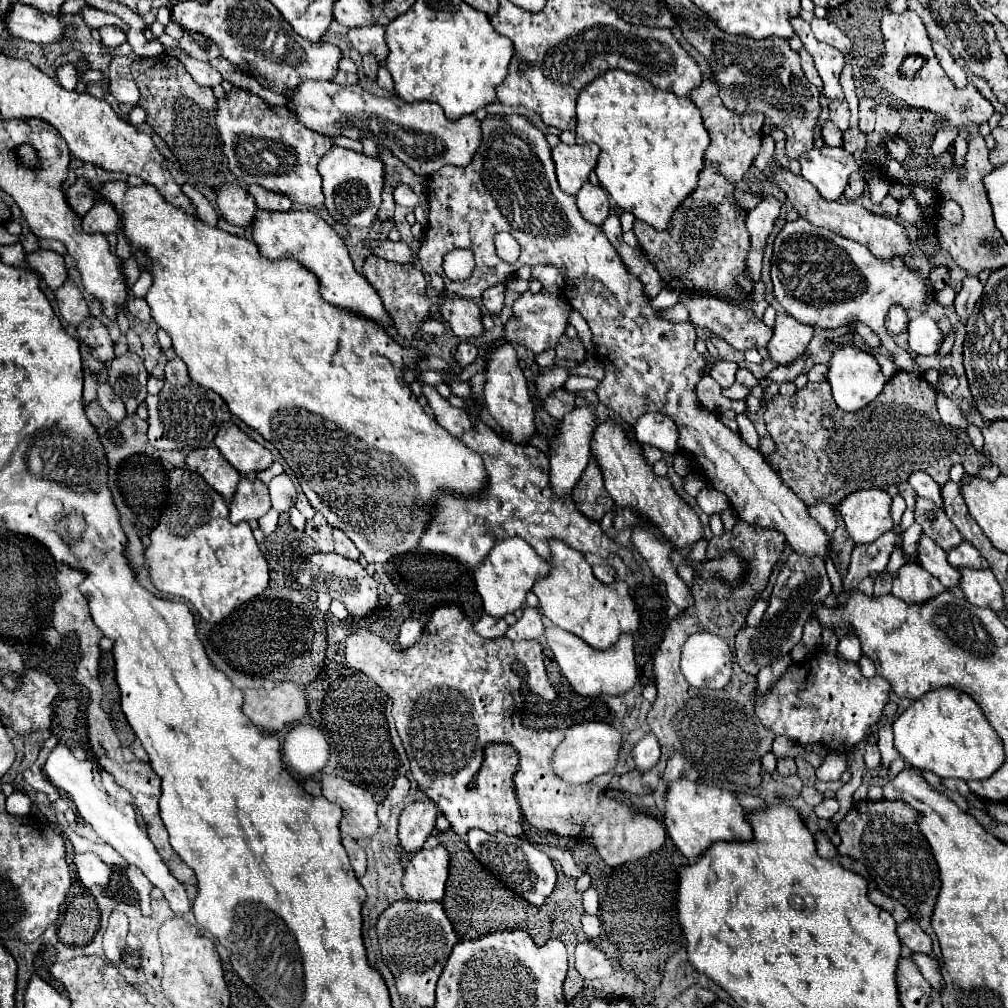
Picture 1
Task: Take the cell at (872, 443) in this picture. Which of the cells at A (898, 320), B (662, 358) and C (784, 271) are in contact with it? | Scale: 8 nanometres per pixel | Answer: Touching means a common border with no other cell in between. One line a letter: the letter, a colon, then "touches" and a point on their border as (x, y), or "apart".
A: apart
B: touches (785, 483)
C: touches (909, 370)

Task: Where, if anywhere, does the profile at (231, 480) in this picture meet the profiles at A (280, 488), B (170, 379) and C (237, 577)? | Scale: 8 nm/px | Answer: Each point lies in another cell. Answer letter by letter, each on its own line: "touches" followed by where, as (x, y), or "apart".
A: apart
B: touches (199, 448)
C: touches (207, 483)

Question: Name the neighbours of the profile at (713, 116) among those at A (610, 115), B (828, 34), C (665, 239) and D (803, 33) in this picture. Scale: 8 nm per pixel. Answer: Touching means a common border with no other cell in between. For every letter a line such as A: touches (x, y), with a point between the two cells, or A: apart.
A: touches (703, 125)
B: apart
C: touches (720, 171)
D: apart

